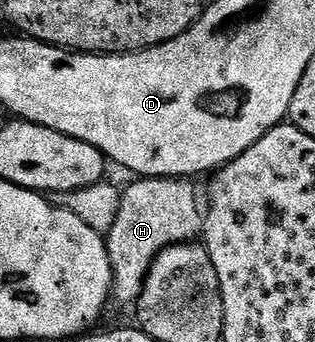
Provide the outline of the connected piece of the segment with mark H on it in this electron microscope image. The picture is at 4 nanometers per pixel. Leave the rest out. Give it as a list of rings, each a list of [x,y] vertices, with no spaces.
[[[140,177],[128,190],[122,191],[121,204],[117,208],[117,220],[113,220],[113,228],[109,228],[109,232],[105,235],[111,261],[111,293],[116,299],[124,298],[127,304],[136,302],[140,291],[143,290],[147,269],[150,268],[155,257],[166,246],[172,246],[178,242],[190,242],[200,233],[205,214],[201,206],[199,210],[199,194],[191,182],[194,181],[187,178]]]

